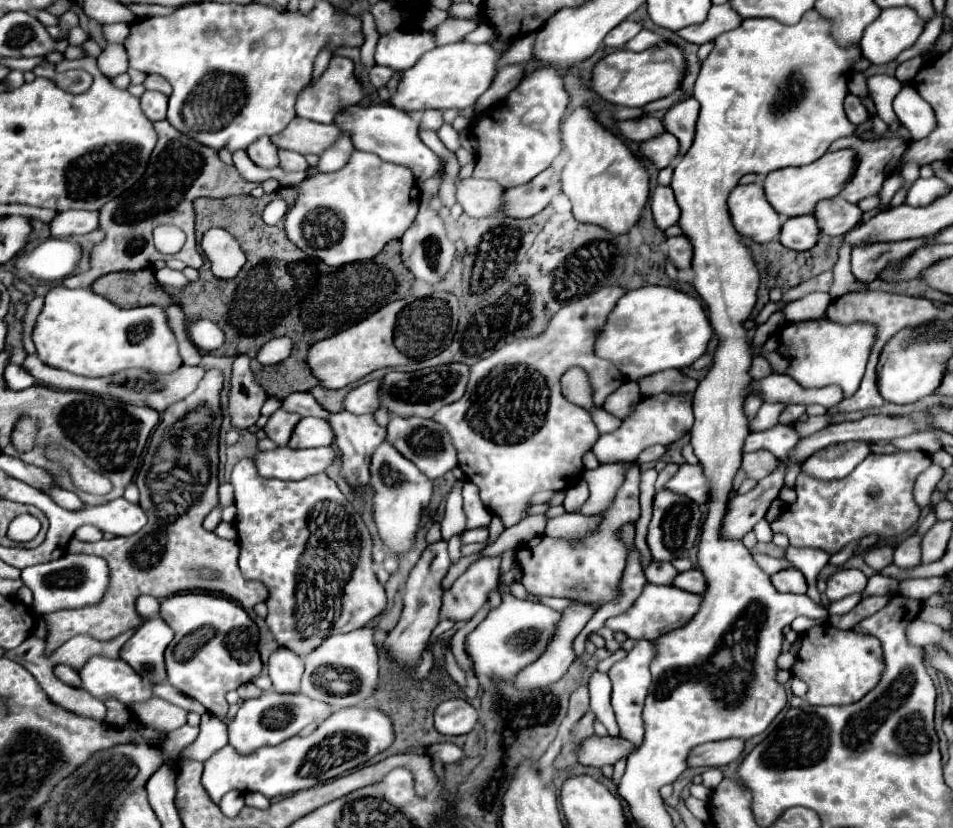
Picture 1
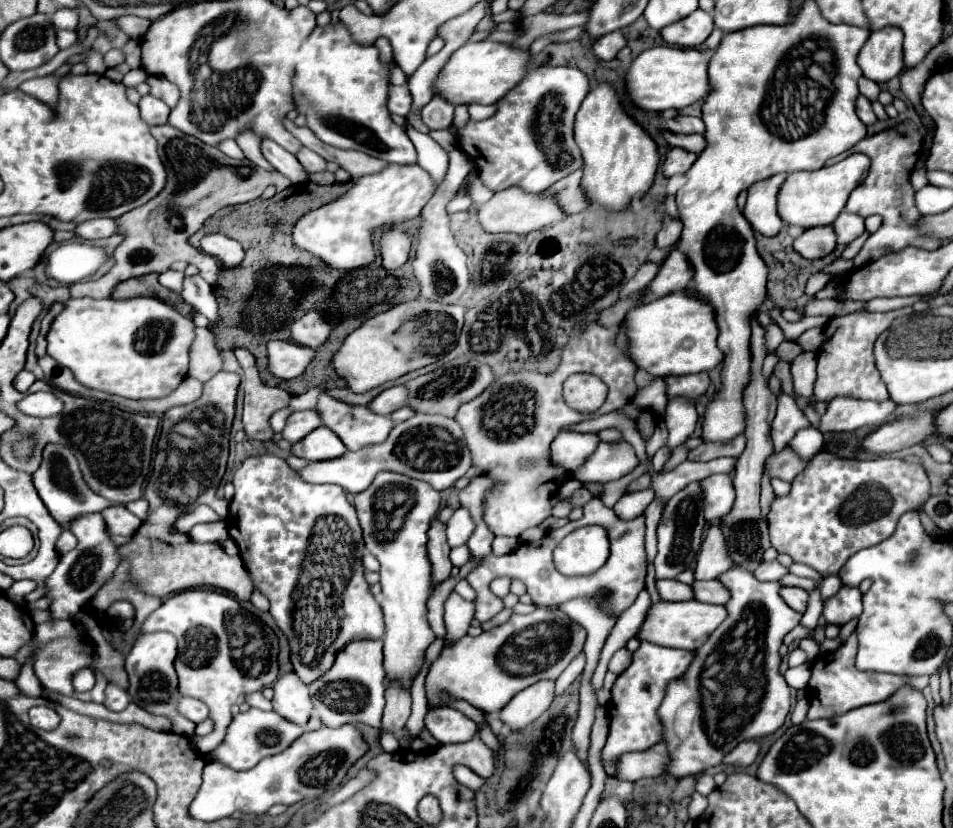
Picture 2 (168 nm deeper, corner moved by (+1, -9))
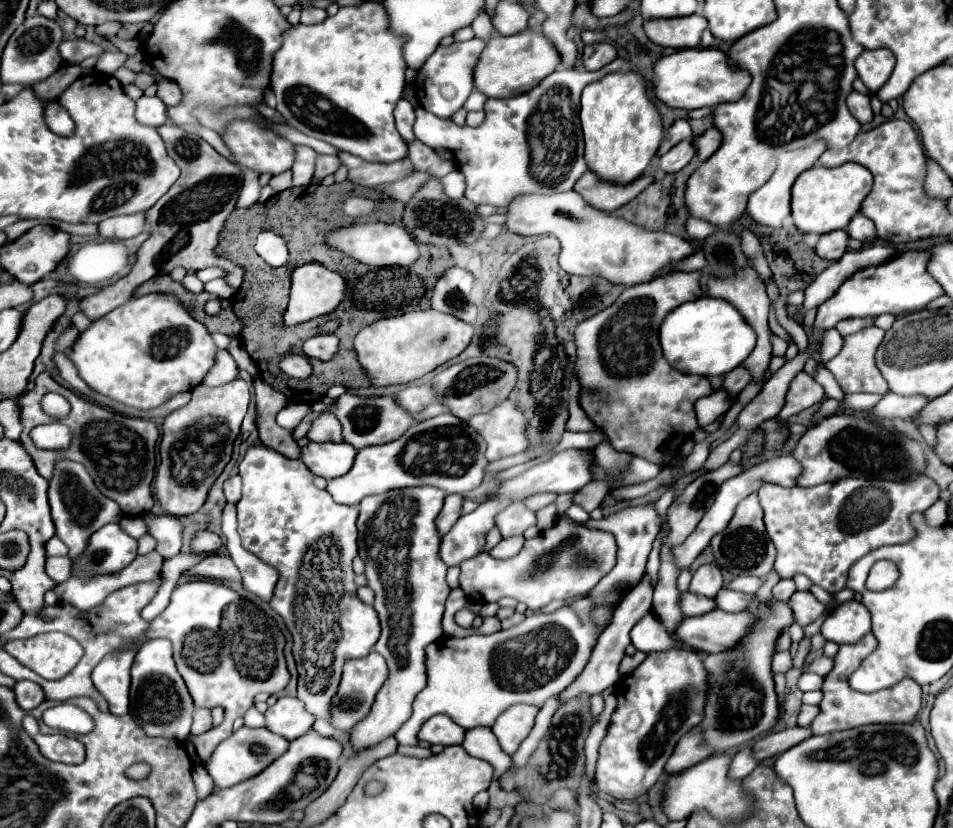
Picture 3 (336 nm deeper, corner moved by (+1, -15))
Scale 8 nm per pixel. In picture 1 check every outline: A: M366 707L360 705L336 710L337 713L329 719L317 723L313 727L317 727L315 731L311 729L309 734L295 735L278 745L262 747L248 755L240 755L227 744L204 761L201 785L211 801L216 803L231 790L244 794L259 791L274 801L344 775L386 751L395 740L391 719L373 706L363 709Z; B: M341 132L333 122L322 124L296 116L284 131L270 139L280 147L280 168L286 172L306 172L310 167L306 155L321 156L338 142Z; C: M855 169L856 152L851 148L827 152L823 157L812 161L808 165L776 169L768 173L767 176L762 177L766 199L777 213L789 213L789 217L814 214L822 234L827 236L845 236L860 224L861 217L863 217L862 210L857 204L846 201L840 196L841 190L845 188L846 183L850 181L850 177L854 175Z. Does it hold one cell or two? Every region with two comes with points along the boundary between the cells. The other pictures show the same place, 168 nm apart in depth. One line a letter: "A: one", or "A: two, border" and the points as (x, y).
A: one
B: two, border (280, 149), (289, 148), (305, 155)
C: two, border (839, 196), (836, 195), (831, 198), (822, 199), (813, 209), (814, 213)

